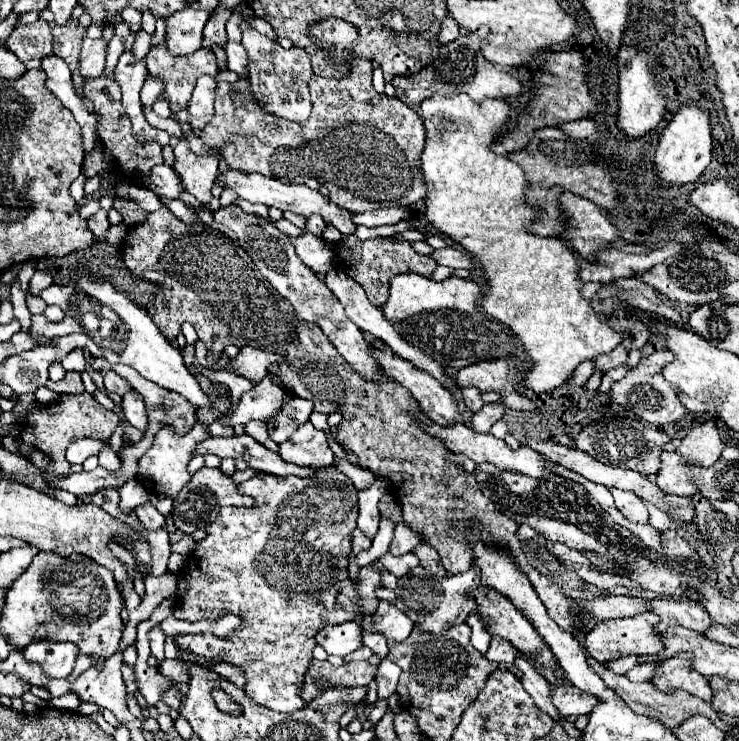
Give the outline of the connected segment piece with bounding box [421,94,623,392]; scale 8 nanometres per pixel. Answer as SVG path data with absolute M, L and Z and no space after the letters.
M435 94L421 104L421 116L427 130L427 144L421 154L421 168L429 190L425 218L439 232L451 236L455 242L465 246L473 254L473 258L481 262L485 278L489 282L483 310L507 324L521 338L523 348L531 356L529 362L533 364L533 368L527 372L521 384L535 392L549 392L563 384L581 362L597 354L611 352L615 346L619 346L623 336L605 326L597 318L589 300L581 296L581 258L575 256L573 248L567 246L571 242L567 242L567 238L541 238L527 232L527 226L537 220L539 208L525 202L525 190L529 188L525 172L507 156L497 156L491 150L491 146L499 140L503 126L511 118L511 104L499 98L487 98L477 104L463 94Z

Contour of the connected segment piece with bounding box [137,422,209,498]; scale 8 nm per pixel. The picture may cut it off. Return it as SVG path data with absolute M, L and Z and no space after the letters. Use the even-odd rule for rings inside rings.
M195 422L195 426L185 434L179 434L177 430L173 430L173 426L167 426L167 424L161 426L153 438L153 446L139 458L137 480L143 482L145 488L149 488L149 490L153 490L153 486L155 486L155 494L165 494L169 498L175 498L181 492L181 488L191 480L187 464L197 448L197 444L203 442L205 438L209 438L209 428L201 422Z

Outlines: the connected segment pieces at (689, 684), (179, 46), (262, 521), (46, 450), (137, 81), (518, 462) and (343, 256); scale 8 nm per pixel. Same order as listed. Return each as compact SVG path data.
M675 656L675 660L665 660L655 676L653 676L653 684L661 690L667 692L667 688L677 688L677 690L685 690L705 702L711 700L711 688L705 676L699 676L699 672L695 672L691 668L691 656Z
M179 10L167 18L167 46L175 56L191 54L203 44L203 28L209 18L207 10Z
M329 466L317 470L309 478L259 474L241 482L239 492L253 496L257 504L253 508L221 508L217 518L205 528L207 538L201 540L193 556L187 558L183 574L191 582L187 594L179 602L181 608L175 610L175 616L197 622L237 614L243 618L243 626L231 636L231 640L219 640L213 634L197 634L177 636L175 644L179 648L189 648L199 656L241 666L247 674L247 686L243 688L247 696L271 710L295 712L305 708L297 690L309 662L313 660L311 652L315 648L315 632L321 632L327 626L321 614L335 610L339 584L349 578L347 566L351 538L357 528L357 490L347 476L335 470L335 466Z
M81 392L81 394L63 394L61 400L57 404L49 404L49 406L41 406L39 410L31 412L27 422L23 424L23 432L21 432L21 442L35 446L37 450L41 450L45 454L47 460L53 462L51 470L43 470L43 478L47 482L59 478L59 476L67 476L69 474L69 462L65 460L65 448L69 442L81 438L81 436L89 436L89 438L97 438L97 440L109 440L111 432L115 430L119 422L119 416L113 410L103 408L101 404L95 402L95 398L89 392Z
M133 50L129 52L123 52L117 66L115 66L115 80L117 84L121 86L121 92L123 92L123 106L125 106L125 112L133 124L133 132L135 136L141 140L141 138L147 138L147 140L157 140L161 146L169 144L171 136L163 130L157 130L153 128L143 112L141 112L141 100L139 100L139 92L143 88L143 82L145 78L149 76L147 72L147 64L145 64L145 58L137 58L133 54Z
M427 416L421 418L421 422L427 426L427 432L431 432L433 436L439 436L447 448L451 448L451 452L455 454L465 454L467 458L475 460L477 464L483 464L483 462L489 462L489 464L495 464L497 468L501 470L511 470L511 472L519 472L519 474L527 474L531 478L543 478L543 476L555 476L555 472L551 470L551 460L547 460L541 452L537 450L531 450L527 446L521 446L517 450L511 450L505 440L497 440L495 436L491 434L479 434L479 432L473 432L469 426L463 426L463 424L455 424L451 428L443 428L435 422L431 422Z
M351 234L351 236L341 236L341 240L335 244L327 242L327 248L335 254L335 266L341 272L345 272L347 276L351 276L355 282L359 282L363 286L367 298L375 306L383 306L387 302L391 278L405 274L405 272L413 272L413 274L431 278L431 274L439 266L439 264L435 264L435 260L431 260L431 256L417 254L413 250L413 242L407 242L407 240L391 240L391 238L359 240L357 236Z

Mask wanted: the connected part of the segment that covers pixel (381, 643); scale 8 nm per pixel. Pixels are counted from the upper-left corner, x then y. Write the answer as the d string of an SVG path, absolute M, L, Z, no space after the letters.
M367 612L365 616L363 616L363 644L365 646L369 646L375 654L379 654L381 658L385 658L385 654L387 654L387 642L385 642L385 636L383 634L379 634L379 632L375 632L375 630L371 630L371 612Z

